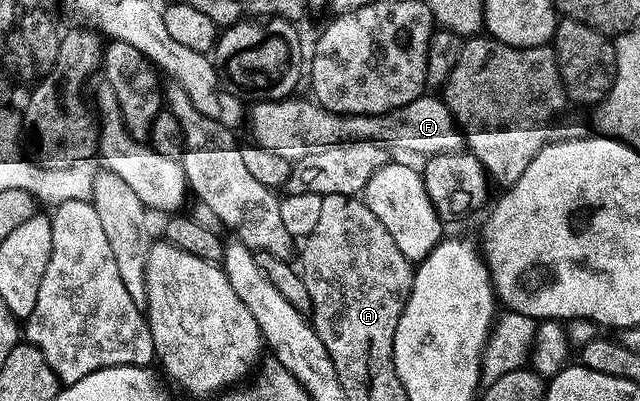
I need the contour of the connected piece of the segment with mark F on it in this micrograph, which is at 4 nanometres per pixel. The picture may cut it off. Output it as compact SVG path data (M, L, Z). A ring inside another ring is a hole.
M422 94L407 102L407 106L399 106L390 112L384 112L378 116L367 114L355 114L354 116L342 116L340 112L329 112L312 99L297 100L298 98L286 98L284 100L261 100L247 116L247 124L253 127L253 136L258 145L270 150L286 150L292 144L300 140L306 140L309 146L324 146L326 144L340 144L346 140L375 140L386 145L398 144L409 152L422 152L422 157L428 158L437 155L438 152L455 152L462 147L461 132L458 121L453 119L453 111L445 105L440 95L429 96Z

